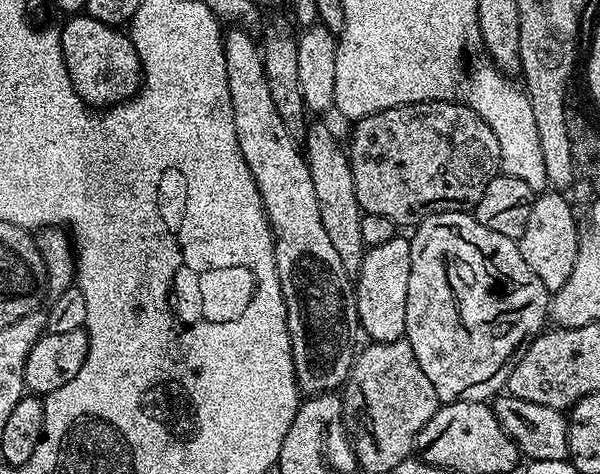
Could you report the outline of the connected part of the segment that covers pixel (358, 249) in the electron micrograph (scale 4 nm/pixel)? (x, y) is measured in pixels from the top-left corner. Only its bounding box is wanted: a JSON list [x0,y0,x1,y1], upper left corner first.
[302,125,366,275]

